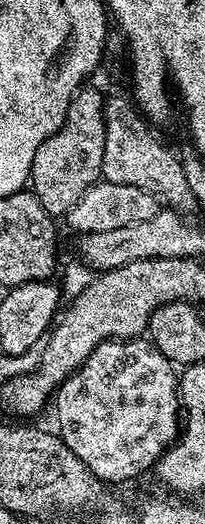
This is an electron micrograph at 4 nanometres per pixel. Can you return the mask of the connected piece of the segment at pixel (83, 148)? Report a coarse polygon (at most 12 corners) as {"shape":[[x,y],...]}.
{"shape":[[78,89],[39,143],[31,192],[54,219],[102,180],[106,98]]}

